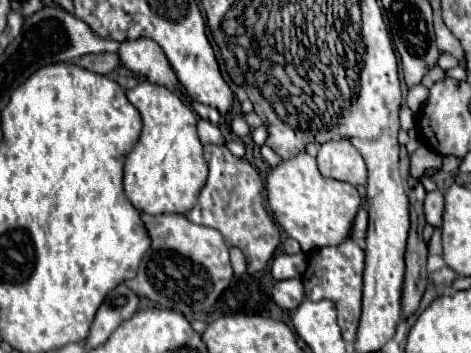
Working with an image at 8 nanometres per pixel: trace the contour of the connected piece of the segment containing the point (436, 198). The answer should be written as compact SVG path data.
M430 191L426 193L426 201L424 201L424 213L426 213L426 221L434 227L440 227L442 223L442 211L444 211L444 195L442 191Z

